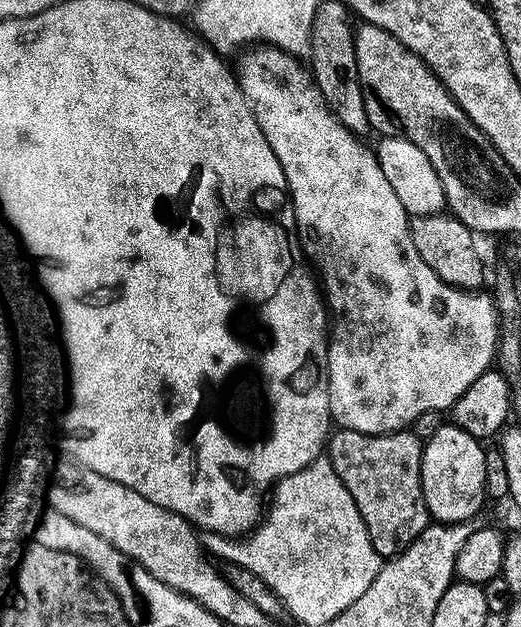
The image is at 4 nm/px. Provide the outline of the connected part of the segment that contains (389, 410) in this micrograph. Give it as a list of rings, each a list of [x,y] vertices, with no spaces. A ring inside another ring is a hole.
[[[269,44],[251,46],[237,64],[237,79],[241,94],[245,94],[245,102],[253,110],[253,118],[257,118],[257,126],[261,126],[261,134],[265,134],[265,142],[273,146],[273,154],[277,154],[277,162],[281,162],[281,170],[285,174],[287,194],[291,197],[291,205],[295,211],[295,228],[299,231],[299,245],[303,247],[303,255],[313,265],[318,279],[321,281],[321,292],[329,309],[333,323],[329,328],[327,342],[327,381],[329,382],[329,410],[336,429],[357,430],[361,434],[385,434],[386,432],[402,432],[410,429],[417,418],[426,412],[443,412],[449,410],[492,367],[497,356],[501,335],[501,317],[495,309],[495,301],[483,290],[455,288],[446,284],[429,266],[425,266],[425,258],[417,254],[417,246],[413,246],[411,222],[393,186],[385,179],[381,171],[378,155],[363,145],[364,141],[355,133],[350,132],[331,113],[321,90],[315,85],[314,75],[308,65],[300,57],[291,56],[285,50],[273,48]]]

